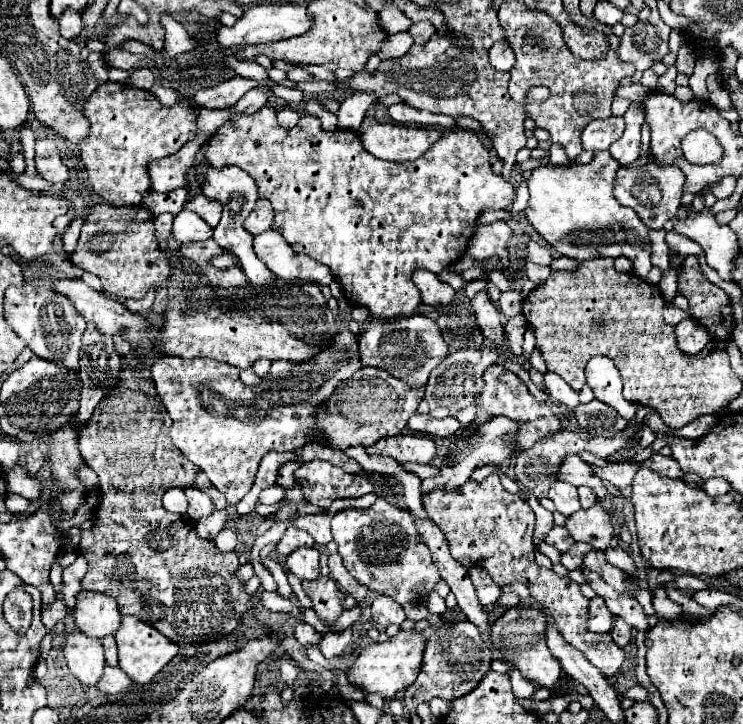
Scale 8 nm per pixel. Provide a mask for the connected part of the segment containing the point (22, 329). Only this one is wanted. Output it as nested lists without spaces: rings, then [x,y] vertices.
[[[37,283],[9,287],[5,291],[5,319],[35,355],[79,371],[79,349],[81,335],[85,331],[85,319],[77,313],[73,303],[65,299],[65,295]]]

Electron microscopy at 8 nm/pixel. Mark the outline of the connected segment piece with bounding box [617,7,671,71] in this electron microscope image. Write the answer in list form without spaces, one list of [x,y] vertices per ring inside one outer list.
[[[653,7],[649,21],[639,21],[625,29],[617,55],[621,61],[633,63],[639,71],[645,71],[669,53],[669,33],[671,29],[659,17],[657,7]]]

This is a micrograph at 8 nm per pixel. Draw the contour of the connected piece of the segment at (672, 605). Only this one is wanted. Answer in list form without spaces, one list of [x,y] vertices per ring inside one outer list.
[[[659,587],[655,593],[653,593],[653,607],[657,611],[657,615],[665,617],[665,619],[675,619],[681,615],[681,605],[671,601],[665,593],[663,587]]]

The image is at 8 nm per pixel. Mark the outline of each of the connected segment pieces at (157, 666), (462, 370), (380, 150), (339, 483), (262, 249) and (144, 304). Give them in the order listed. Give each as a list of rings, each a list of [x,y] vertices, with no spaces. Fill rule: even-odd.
[[[125,615],[121,617],[121,627],[115,633],[115,641],[119,647],[119,667],[135,681],[135,683],[149,683],[175,655],[177,655],[177,645],[165,639],[155,627],[139,621],[137,617]]]
[[[459,349],[451,355],[447,355],[445,361],[441,361],[429,375],[429,383],[425,387],[425,401],[429,403],[429,415],[433,417],[447,417],[447,415],[455,415],[459,413],[463,407],[471,405],[479,393],[479,389],[483,387],[481,383],[481,375],[485,371],[485,367],[497,363],[499,357],[499,349],[479,349],[475,353],[471,353],[471,349]]]
[[[365,117],[361,123],[361,143],[365,151],[383,161],[413,161],[421,157],[435,141],[441,139],[437,129],[407,127],[393,121],[379,123],[373,117]]]
[[[327,461],[303,463],[295,469],[297,483],[305,487],[305,499],[321,509],[329,509],[335,499],[367,495],[365,477],[345,473]]]
[[[269,229],[255,235],[255,253],[269,267],[269,271],[281,279],[303,279],[319,285],[329,285],[333,281],[329,267],[309,259],[307,255],[295,253],[279,231]]]
[[[155,285],[151,286],[150,290],[145,295],[145,298],[138,300],[126,299],[124,302],[125,307],[133,313],[147,312],[147,310],[152,306],[154,302],[155,289]]]

